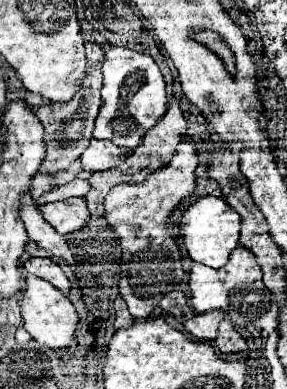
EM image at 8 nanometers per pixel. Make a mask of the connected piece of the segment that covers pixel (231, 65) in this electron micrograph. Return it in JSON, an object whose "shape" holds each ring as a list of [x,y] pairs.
{"shape":[[[200,31],[200,33],[194,33],[194,37],[196,37],[196,41],[200,41],[202,45],[206,45],[212,53],[216,53],[216,55],[222,59],[222,63],[226,65],[226,71],[234,75],[234,71],[236,71],[234,53],[232,53],[230,47],[222,41],[222,35],[210,33],[210,31]]]}

